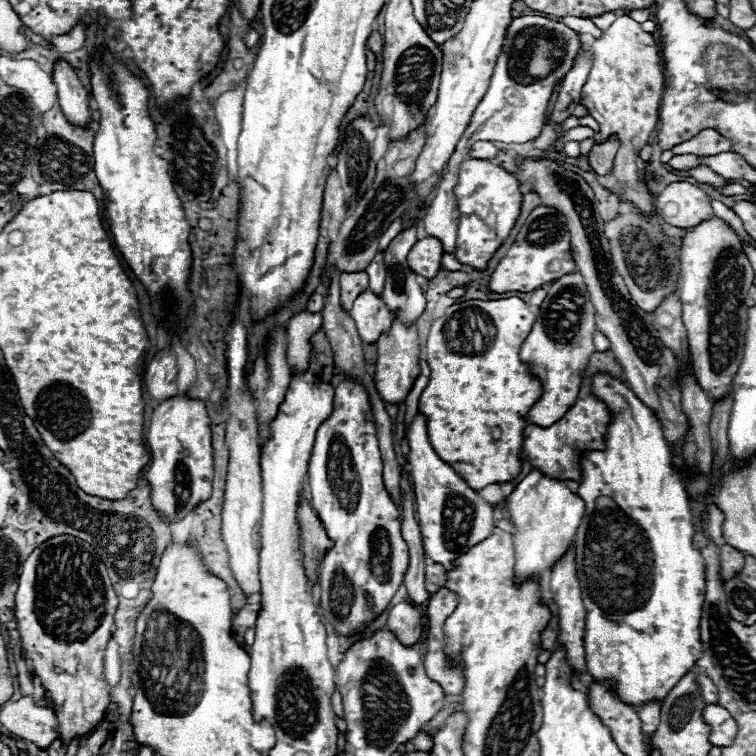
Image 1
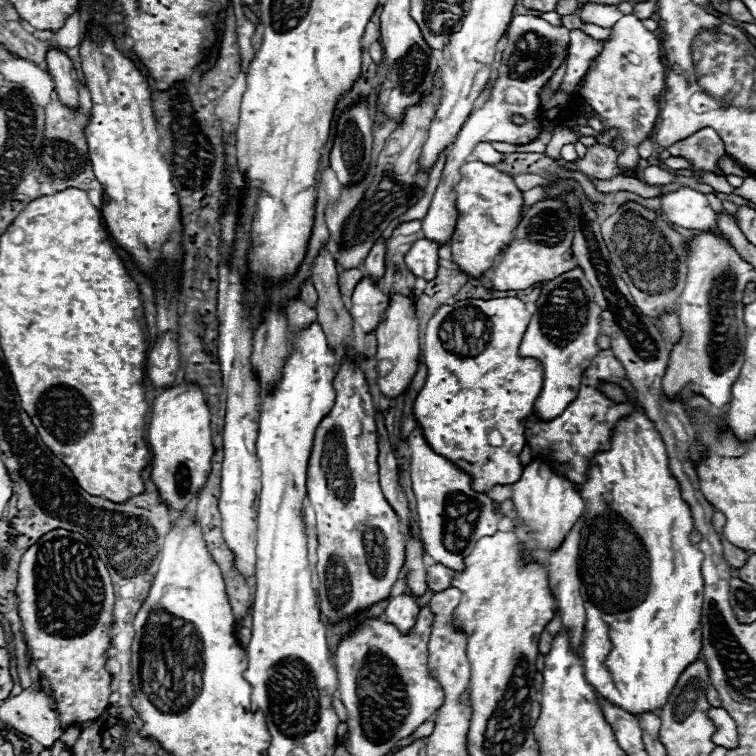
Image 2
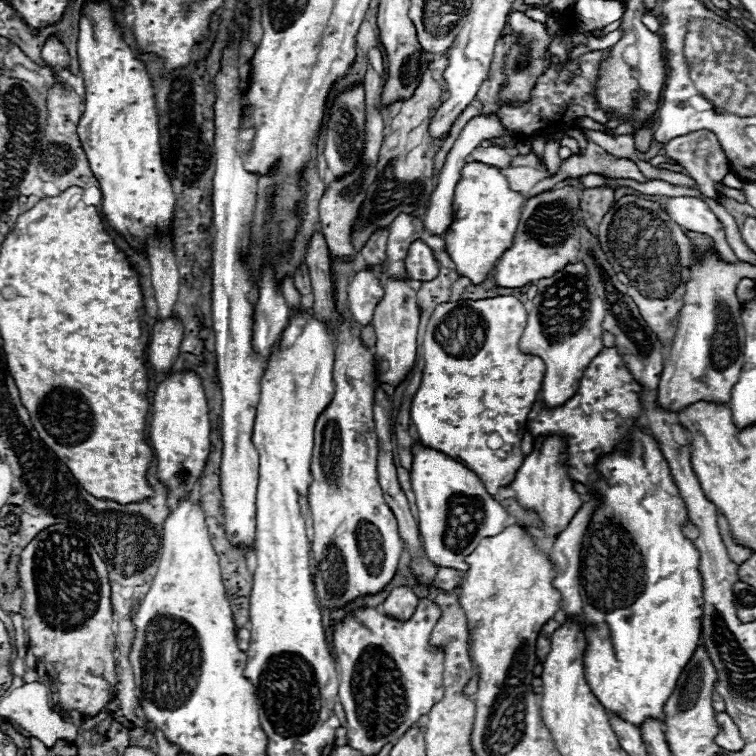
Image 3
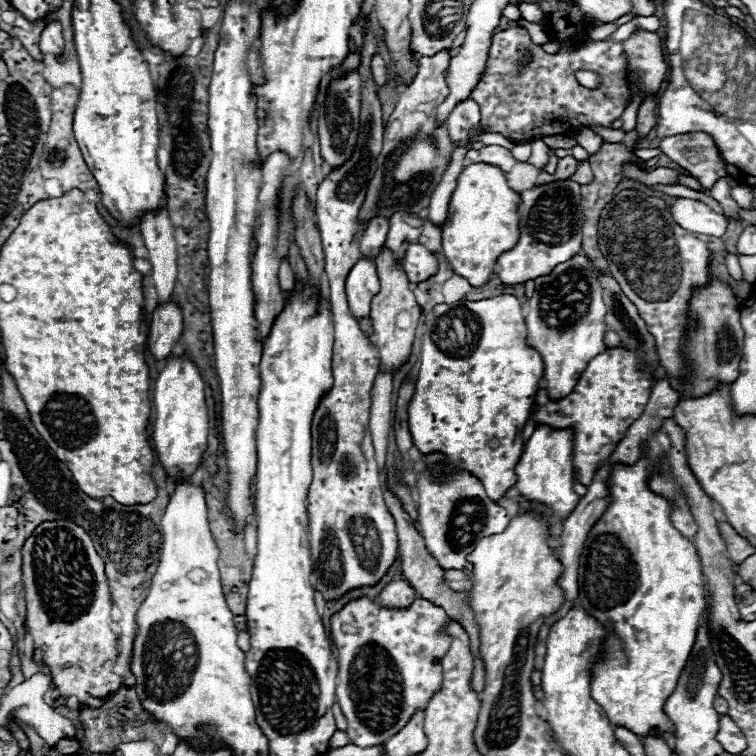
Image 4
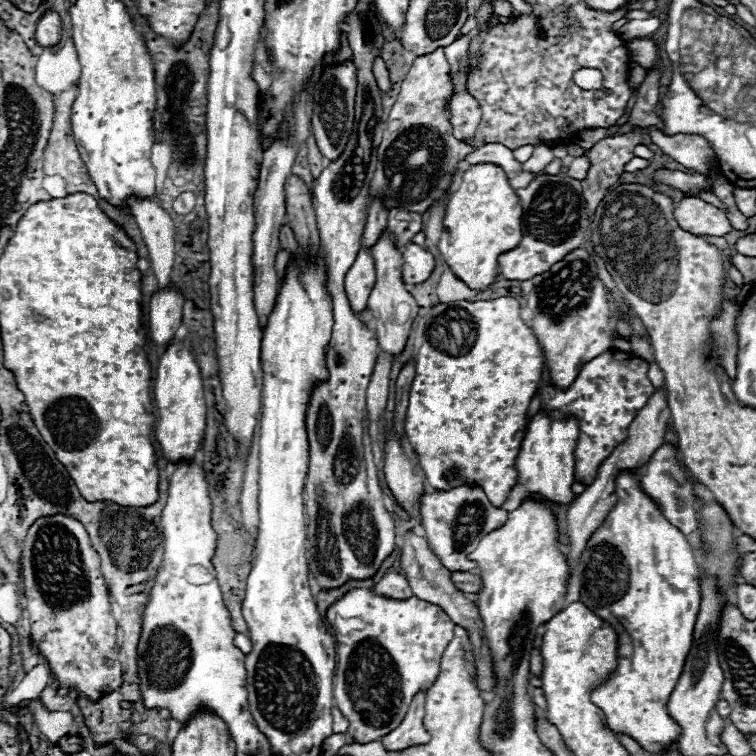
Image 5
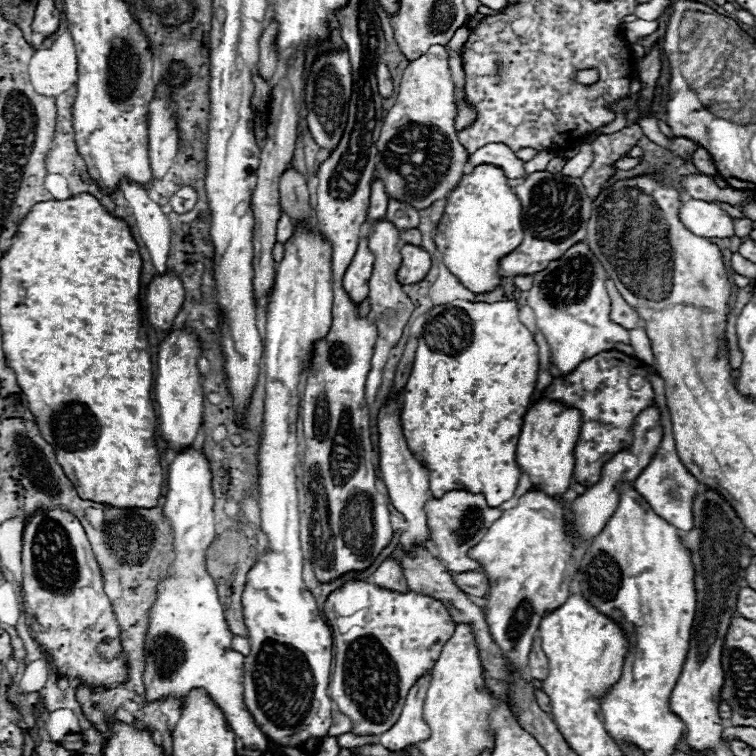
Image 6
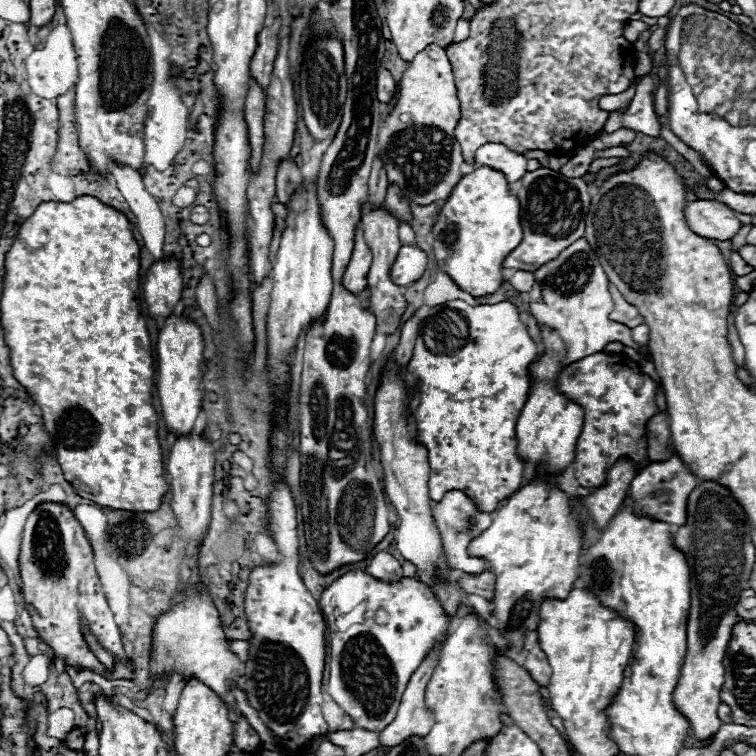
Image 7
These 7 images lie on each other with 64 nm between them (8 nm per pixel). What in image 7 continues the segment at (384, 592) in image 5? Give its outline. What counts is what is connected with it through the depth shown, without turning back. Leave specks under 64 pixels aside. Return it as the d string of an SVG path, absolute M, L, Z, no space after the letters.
M388 552L374 554L374 558L370 562L370 568L368 568L368 574L376 576L378 580L384 580L384 582L396 582L396 580L404 578L400 562Z

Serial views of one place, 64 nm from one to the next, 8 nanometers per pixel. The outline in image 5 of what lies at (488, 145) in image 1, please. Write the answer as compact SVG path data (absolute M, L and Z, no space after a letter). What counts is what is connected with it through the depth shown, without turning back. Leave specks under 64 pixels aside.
M494 142L494 144L484 144L484 146L476 148L474 152L470 152L470 154L466 156L466 160L468 160L470 164L496 164L496 166L500 166L500 168L506 172L508 178L514 178L514 176L518 174L520 166L522 166L522 164L514 158L512 150L506 148L504 144L498 144L498 142Z

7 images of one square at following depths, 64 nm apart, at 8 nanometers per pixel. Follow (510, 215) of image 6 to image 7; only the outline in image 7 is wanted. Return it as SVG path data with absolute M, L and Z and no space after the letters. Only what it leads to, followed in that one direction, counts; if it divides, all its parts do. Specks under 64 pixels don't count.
M478 166L466 174L446 198L432 228L432 238L432 260L440 262L442 272L472 296L494 294L504 282L504 258L522 240L520 202L510 194L506 176L490 166Z

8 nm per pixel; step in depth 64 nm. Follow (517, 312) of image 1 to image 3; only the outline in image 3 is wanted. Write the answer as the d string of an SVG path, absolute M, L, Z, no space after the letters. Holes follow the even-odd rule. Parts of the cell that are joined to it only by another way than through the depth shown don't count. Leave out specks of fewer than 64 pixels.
M514 296L444 302L432 312L422 340L422 384L412 400L410 410L418 438L424 446L442 452L456 462L462 462L480 478L486 492L492 496L498 492L498 488L510 486L514 482L516 472L524 460L520 442L524 436L526 418L536 402L544 376L544 362L538 356L522 354L518 348L526 320L528 312L524 304ZM490 432L498 432L502 436L502 448L492 450L486 446Z

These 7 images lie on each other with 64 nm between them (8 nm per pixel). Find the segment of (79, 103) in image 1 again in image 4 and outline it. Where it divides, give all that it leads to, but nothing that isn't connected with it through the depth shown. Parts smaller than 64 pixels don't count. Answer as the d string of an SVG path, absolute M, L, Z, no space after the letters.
M48 22L46 30L40 36L40 50L42 54L52 54L52 56L60 56L64 52L62 26L58 22Z

